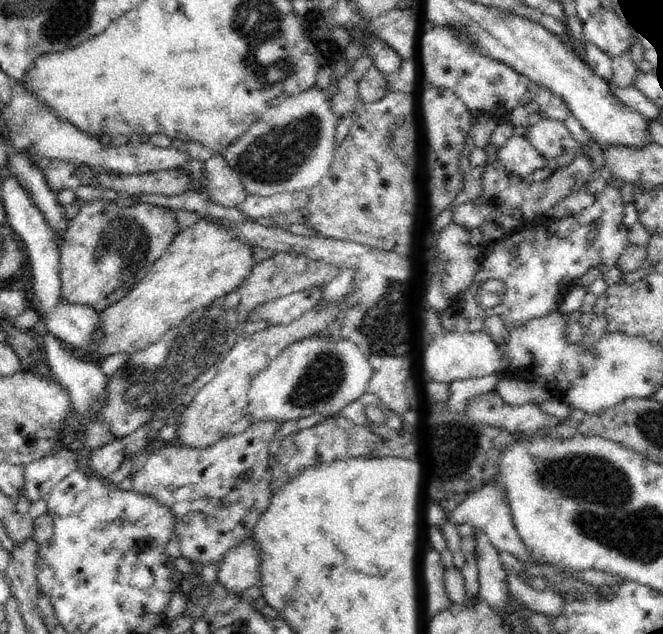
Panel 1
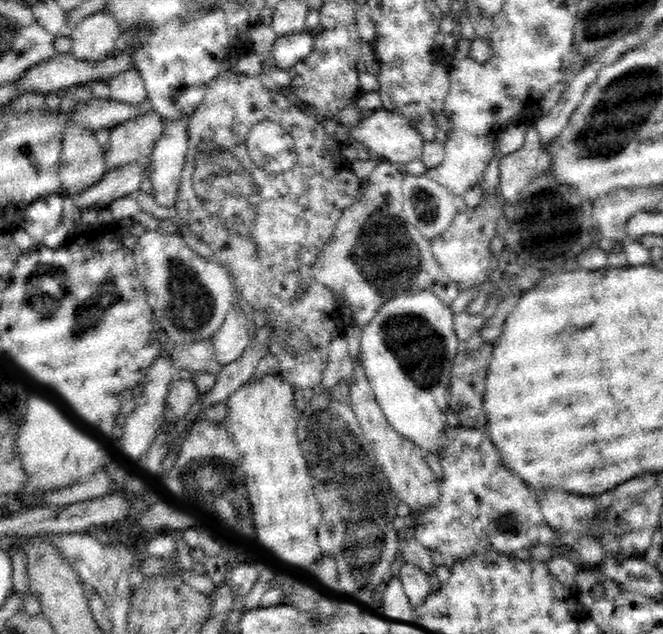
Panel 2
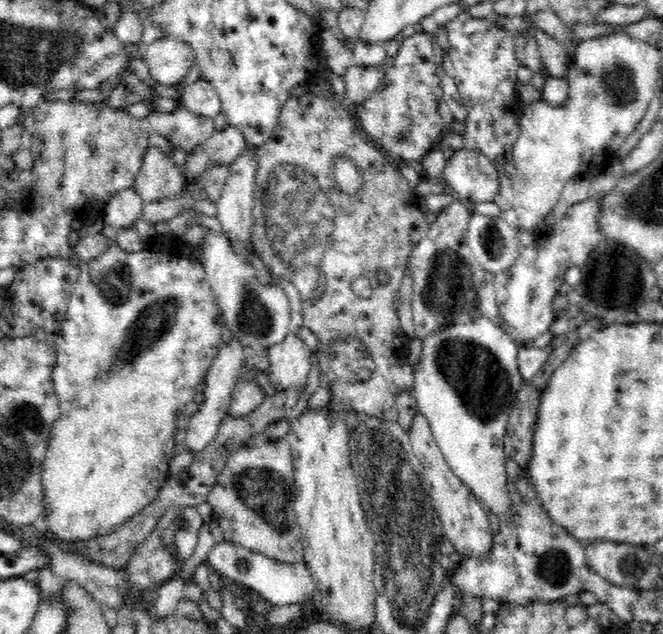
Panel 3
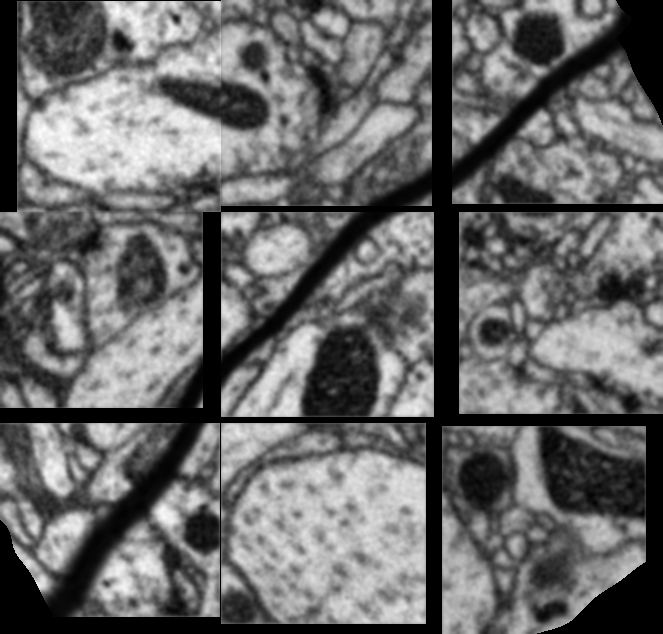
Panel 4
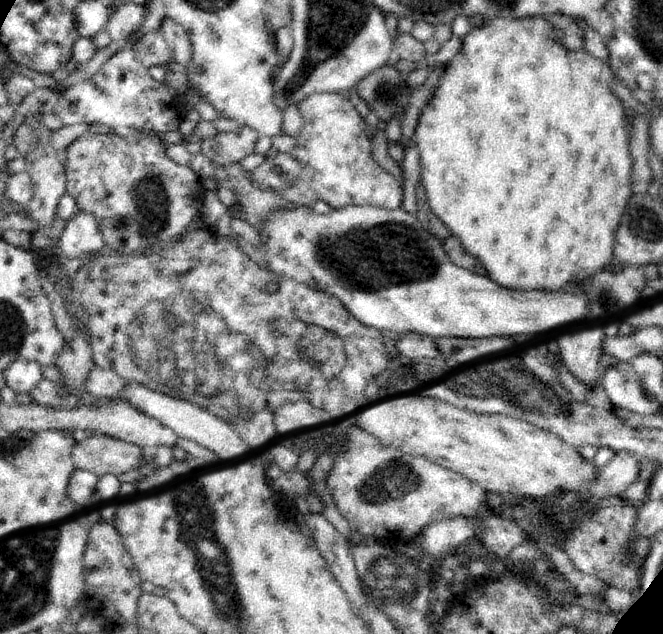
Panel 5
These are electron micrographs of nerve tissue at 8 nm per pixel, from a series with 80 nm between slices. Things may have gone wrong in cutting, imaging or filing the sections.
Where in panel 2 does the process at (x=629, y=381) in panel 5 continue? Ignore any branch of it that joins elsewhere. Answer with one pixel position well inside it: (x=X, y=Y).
(x=416, y=584)

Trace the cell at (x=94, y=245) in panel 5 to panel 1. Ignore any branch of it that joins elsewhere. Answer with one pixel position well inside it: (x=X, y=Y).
(x=519, y=157)

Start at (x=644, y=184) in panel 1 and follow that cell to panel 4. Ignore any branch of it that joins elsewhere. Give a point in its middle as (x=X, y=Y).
(x=615, y=122)

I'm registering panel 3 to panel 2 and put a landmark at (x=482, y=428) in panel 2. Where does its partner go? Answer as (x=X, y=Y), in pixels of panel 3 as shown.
(x=534, y=467)

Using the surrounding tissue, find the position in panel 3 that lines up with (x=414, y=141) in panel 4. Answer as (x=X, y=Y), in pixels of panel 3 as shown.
(x=263, y=196)

